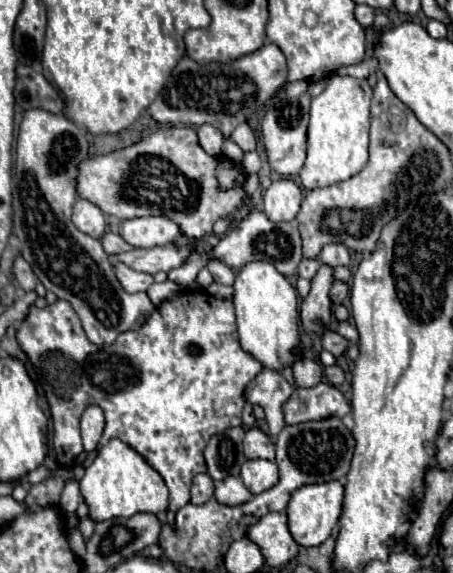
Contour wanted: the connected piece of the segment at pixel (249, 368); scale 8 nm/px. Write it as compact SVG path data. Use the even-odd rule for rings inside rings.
M186 290L174 300L160 304L144 322L144 326L138 330L128 330L126 334L120 334L114 344L104 346L96 346L86 338L80 318L70 302L56 300L42 310L30 306L28 316L16 330L16 340L34 366L44 394L50 400L50 414L54 422L54 452L58 464L72 464L74 458L82 452L80 416L88 406L96 404L106 414L106 430L100 446L112 438L118 438L144 456L144 460L166 482L170 490L170 510L174 512L190 502L192 478L200 472L206 472L206 442L214 434L242 424L240 416L246 402L244 388L262 370L262 364L240 348L234 304L230 300L216 300L204 290ZM192 346L198 348L196 354L190 352Z

